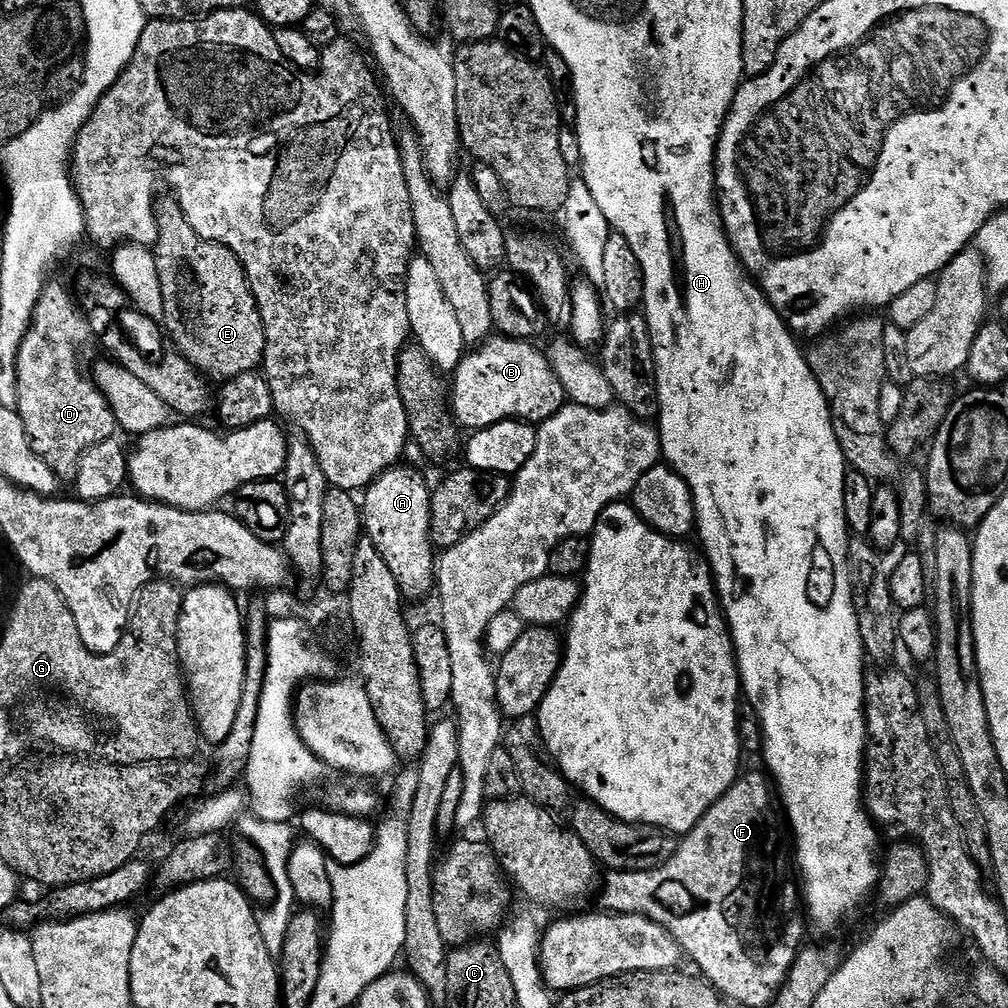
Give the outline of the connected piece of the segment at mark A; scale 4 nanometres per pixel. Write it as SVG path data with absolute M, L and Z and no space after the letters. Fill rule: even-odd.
M397 466L383 472L373 484L363 489L363 535L382 554L383 561L394 574L405 601L420 600L436 583L438 556L430 535L430 484L412 468Z

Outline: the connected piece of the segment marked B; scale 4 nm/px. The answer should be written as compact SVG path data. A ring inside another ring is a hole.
M496 334L465 355L450 380L450 411L461 429L489 428L503 420L543 422L564 407L566 397L562 382L555 376L547 355L541 349L539 352L534 345L526 340L509 340L506 336Z

